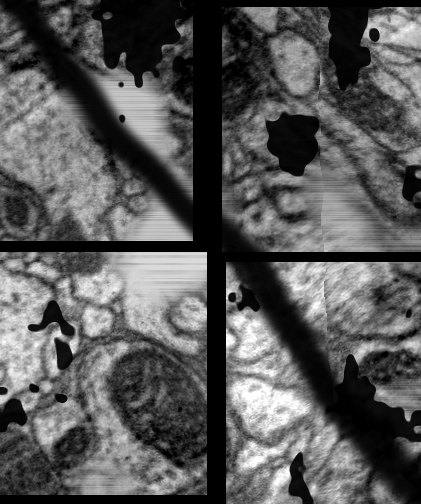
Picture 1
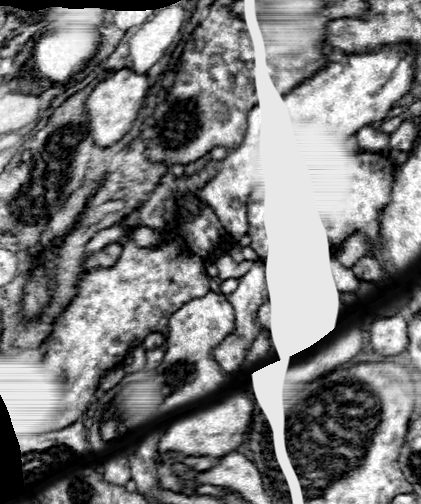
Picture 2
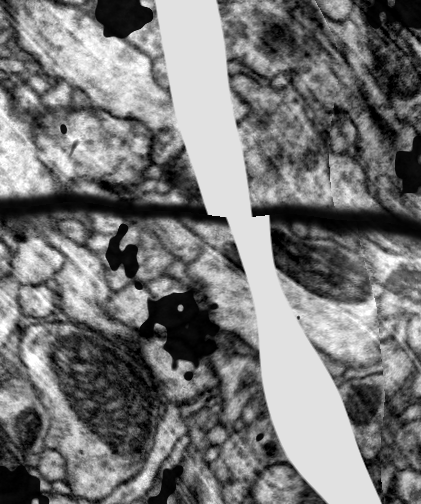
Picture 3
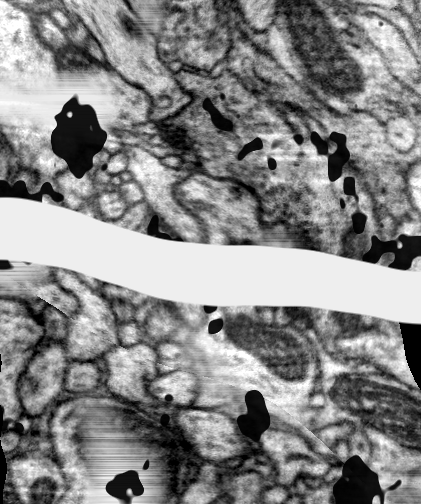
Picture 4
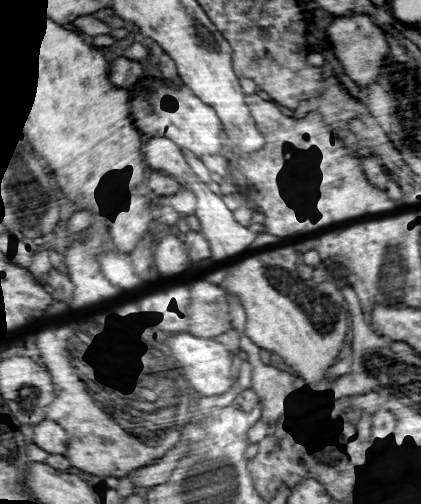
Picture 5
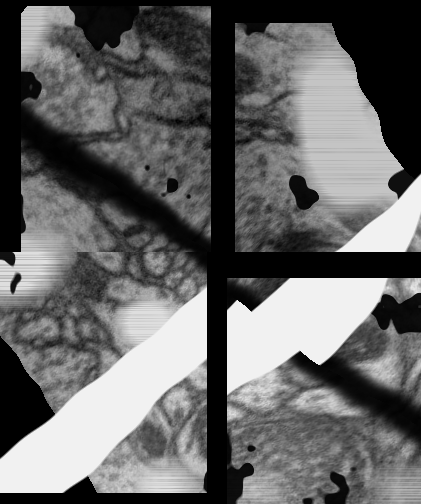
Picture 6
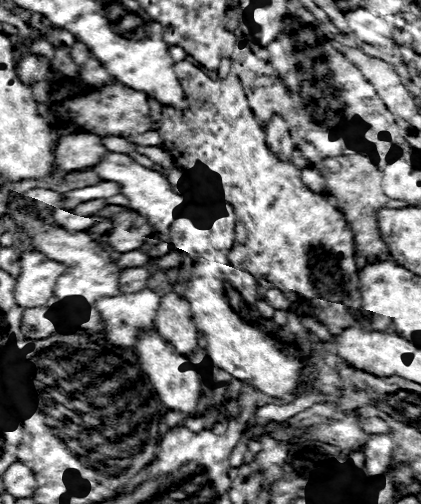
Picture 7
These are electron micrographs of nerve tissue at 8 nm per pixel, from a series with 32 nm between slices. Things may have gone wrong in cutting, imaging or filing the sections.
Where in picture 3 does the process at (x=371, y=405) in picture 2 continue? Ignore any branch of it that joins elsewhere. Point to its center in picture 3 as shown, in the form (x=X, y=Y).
(x=102, y=406)

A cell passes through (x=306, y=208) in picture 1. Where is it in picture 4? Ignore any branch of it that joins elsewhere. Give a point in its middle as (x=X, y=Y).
(x=295, y=118)

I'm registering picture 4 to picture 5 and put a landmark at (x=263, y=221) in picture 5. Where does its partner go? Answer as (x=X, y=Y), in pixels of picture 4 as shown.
(x=194, y=161)

